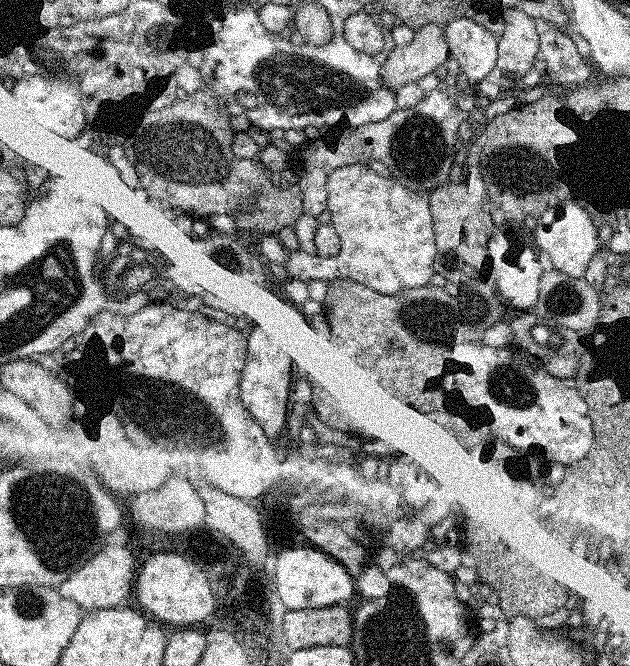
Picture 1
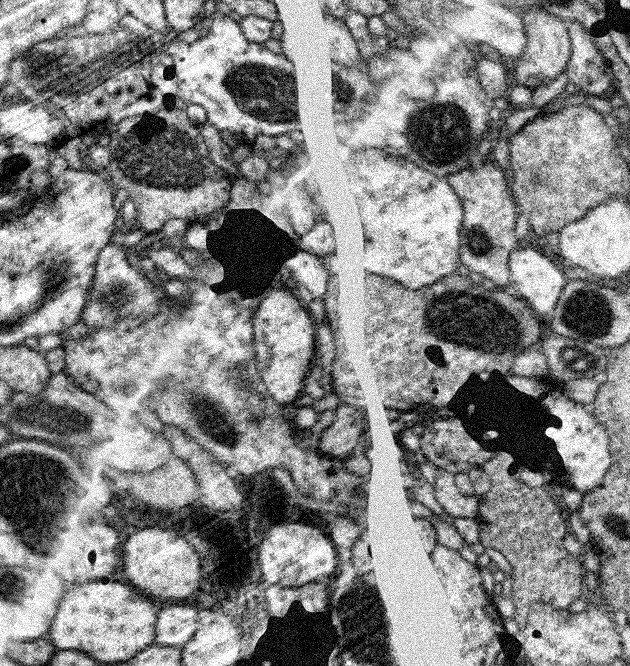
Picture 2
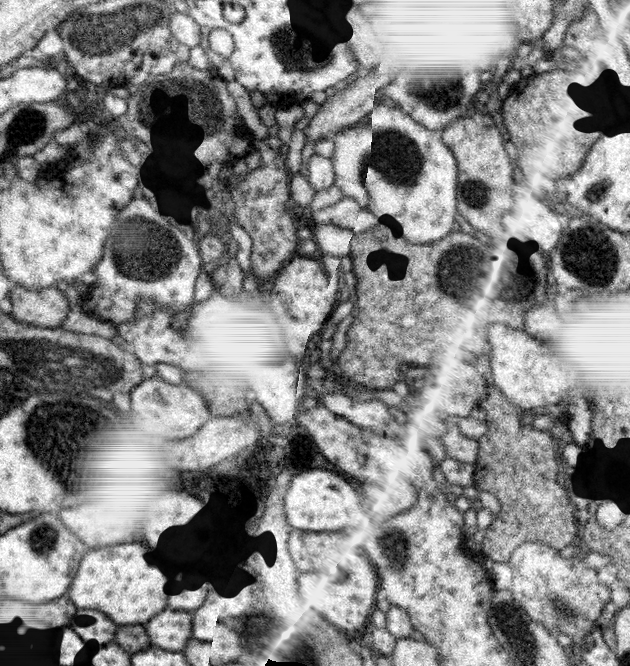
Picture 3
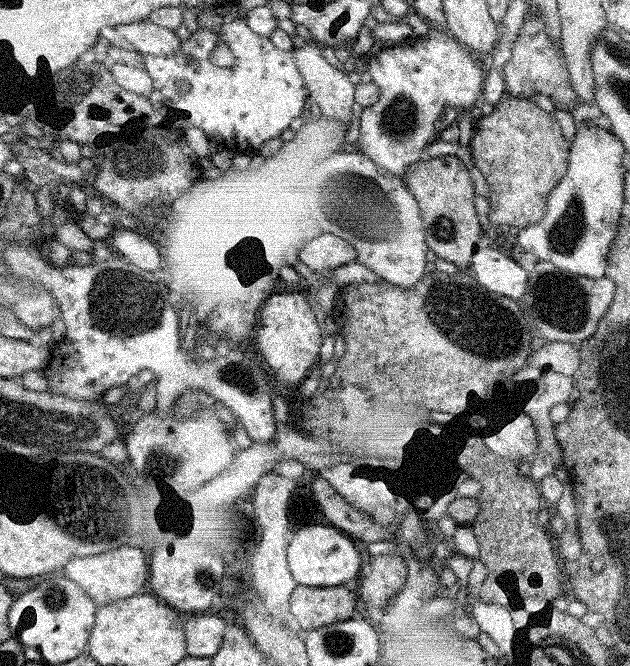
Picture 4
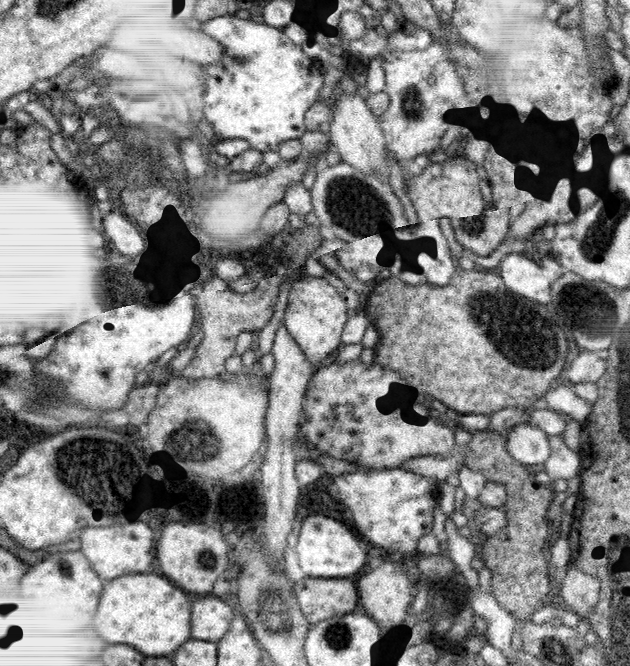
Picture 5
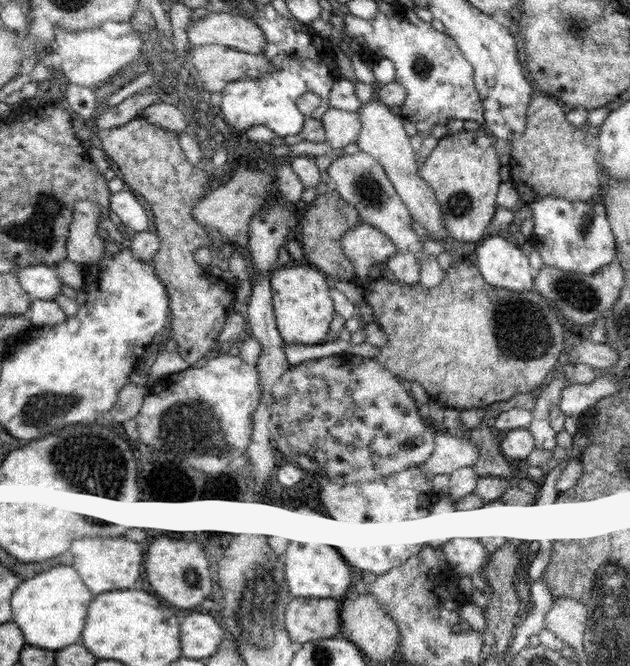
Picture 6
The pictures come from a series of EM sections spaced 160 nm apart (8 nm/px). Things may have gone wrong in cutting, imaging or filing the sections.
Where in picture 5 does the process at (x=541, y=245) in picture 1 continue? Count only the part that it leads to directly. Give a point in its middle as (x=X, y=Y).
(x=601, y=246)

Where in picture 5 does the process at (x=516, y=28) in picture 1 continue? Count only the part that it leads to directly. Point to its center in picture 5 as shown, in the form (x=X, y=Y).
(x=476, y=17)

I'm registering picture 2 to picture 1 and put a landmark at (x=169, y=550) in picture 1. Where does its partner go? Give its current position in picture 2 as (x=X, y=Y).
(x=152, y=526)

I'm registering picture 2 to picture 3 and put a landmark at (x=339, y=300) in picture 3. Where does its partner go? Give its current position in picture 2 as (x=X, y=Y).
(x=321, y=351)

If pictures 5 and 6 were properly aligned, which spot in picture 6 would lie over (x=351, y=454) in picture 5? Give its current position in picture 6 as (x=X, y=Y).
(x=336, y=454)

